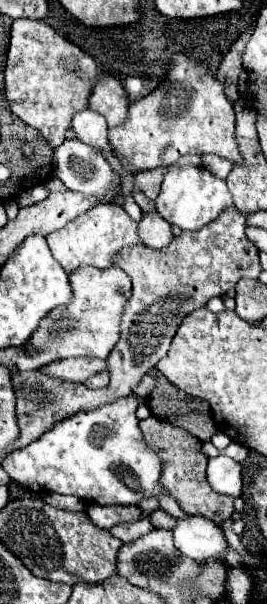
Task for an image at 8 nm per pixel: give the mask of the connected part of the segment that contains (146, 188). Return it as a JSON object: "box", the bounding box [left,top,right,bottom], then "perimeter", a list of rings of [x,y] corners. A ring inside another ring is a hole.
{"box":[134,168,168,200],"perimeter":[[[156,168],[156,170],[144,170],[138,176],[134,176],[134,190],[142,190],[150,200],[154,200],[160,192],[162,176],[168,172],[168,168]]]}

